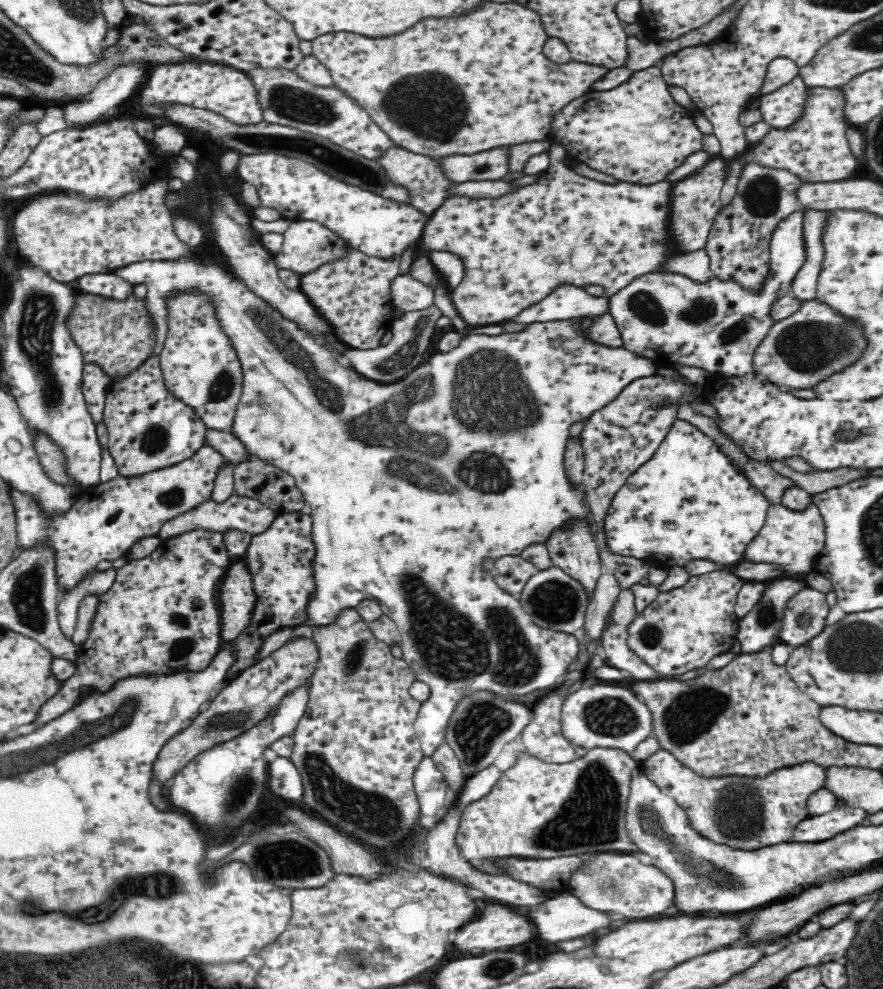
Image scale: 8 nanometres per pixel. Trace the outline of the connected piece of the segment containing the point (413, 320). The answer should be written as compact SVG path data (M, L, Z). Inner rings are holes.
M435 304L426 310L404 312L402 317L393 322L390 342L370 350L357 349L342 342L340 344L342 350L340 350L340 358L338 359L344 360L348 366L354 369L354 372L365 379L382 384L398 381L398 378L402 378L424 362L422 358L426 358L426 354L428 354L428 348L432 344L432 336L436 334L434 328L440 315L442 315L442 311Z

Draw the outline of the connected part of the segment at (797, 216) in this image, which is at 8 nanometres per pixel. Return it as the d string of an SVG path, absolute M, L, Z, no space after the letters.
M801 211L793 212L783 218L774 227L769 240L769 268L776 275L777 284L781 292L790 293L790 282L799 266L803 263L805 252L802 240L802 215Z

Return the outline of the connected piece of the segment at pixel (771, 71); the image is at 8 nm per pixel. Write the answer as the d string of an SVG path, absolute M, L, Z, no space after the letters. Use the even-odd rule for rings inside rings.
M774 58L765 68L764 79L762 86L755 90L753 95L750 95L748 101L759 100L766 94L772 94L780 86L788 84L794 76L799 75L799 66L788 58Z

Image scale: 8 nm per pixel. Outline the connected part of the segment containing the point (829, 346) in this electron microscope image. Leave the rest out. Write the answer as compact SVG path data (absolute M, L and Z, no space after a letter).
M814 299L803 301L794 314L775 322L754 349L752 373L785 390L806 389L848 366L865 346L861 328L844 321L842 316Z

